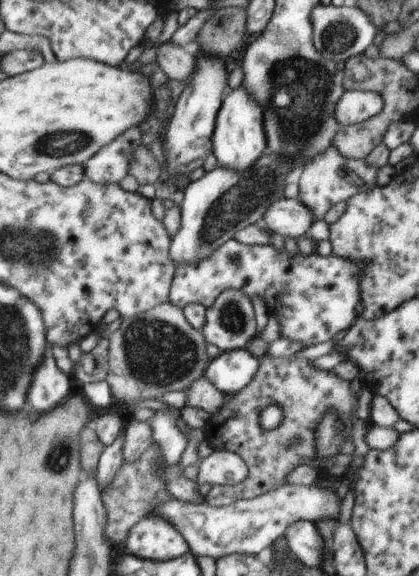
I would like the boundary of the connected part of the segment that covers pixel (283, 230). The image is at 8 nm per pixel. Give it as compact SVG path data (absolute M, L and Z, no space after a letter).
M284 197L270 204L269 211L260 221L260 225L280 236L296 239L302 234L306 235L315 221L314 214L306 208L306 204L302 204L299 199Z

